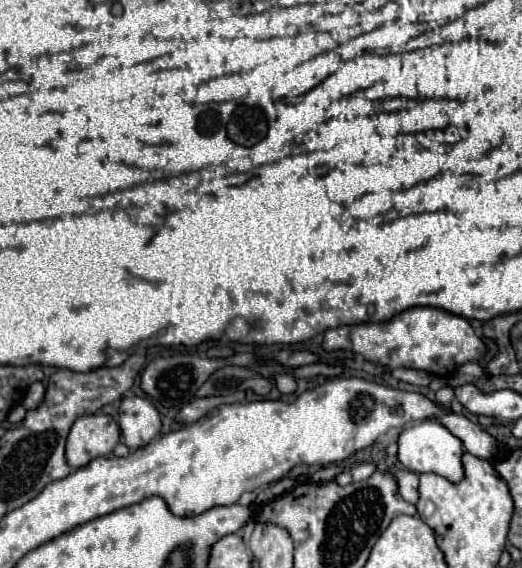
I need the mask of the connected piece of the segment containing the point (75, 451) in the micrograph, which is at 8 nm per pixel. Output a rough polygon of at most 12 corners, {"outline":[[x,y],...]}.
{"outline":[[111,415],[79,417],[67,437],[73,467],[111,455],[121,429]]}

